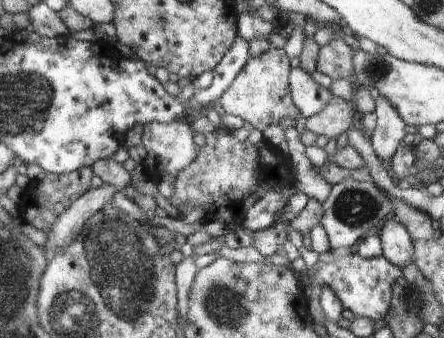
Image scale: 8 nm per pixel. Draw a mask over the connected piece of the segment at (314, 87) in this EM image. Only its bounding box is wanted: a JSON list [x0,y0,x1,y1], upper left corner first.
[289,67,333,118]

